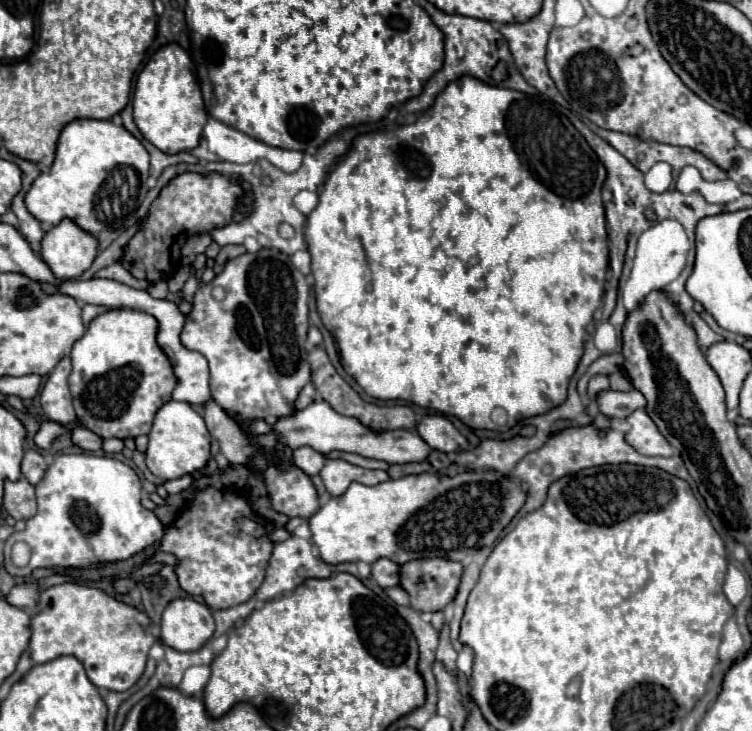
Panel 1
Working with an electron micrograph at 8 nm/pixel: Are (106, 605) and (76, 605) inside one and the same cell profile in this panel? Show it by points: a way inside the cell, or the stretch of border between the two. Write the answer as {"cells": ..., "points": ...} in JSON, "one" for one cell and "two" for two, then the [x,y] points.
{"cells":"one","points":[[91,608]]}

